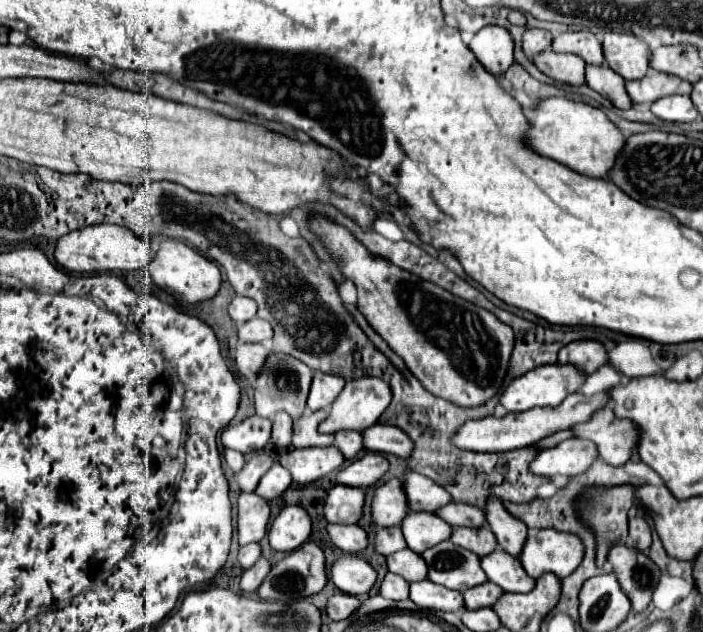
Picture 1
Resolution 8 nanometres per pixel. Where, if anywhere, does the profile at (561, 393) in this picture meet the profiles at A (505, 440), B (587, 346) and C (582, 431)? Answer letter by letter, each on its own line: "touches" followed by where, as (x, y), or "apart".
A: touches (541, 406)
B: touches (574, 365)
C: apart

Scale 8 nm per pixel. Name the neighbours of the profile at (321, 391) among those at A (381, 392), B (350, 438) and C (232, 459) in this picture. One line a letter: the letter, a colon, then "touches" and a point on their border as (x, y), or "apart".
A: touches (337, 395)
B: apart
C: apart

